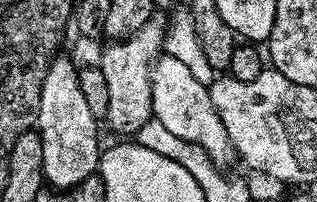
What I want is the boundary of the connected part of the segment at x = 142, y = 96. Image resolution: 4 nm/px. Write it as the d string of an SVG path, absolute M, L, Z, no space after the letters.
M153 17L149 23L142 25L142 29L138 29L128 39L109 42L107 44L109 47L101 53L100 59L98 59L98 66L102 69L102 77L106 77L106 86L110 89L110 105L108 106L106 122L120 134L120 137L135 136L137 131L142 129L142 125L146 125L146 121L153 118L151 71L153 64L156 63L158 56L161 54L165 30L165 20L163 18L160 20L160 17Z

